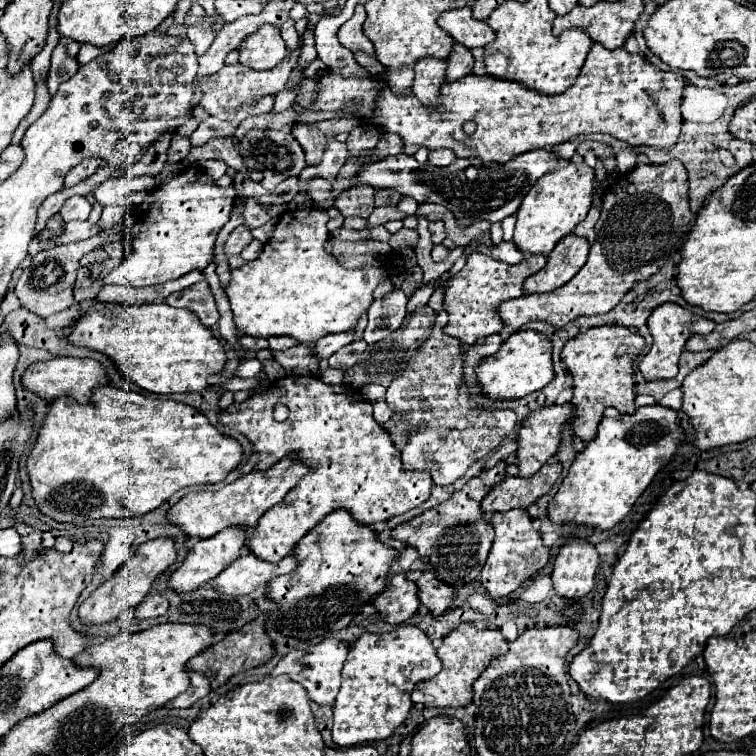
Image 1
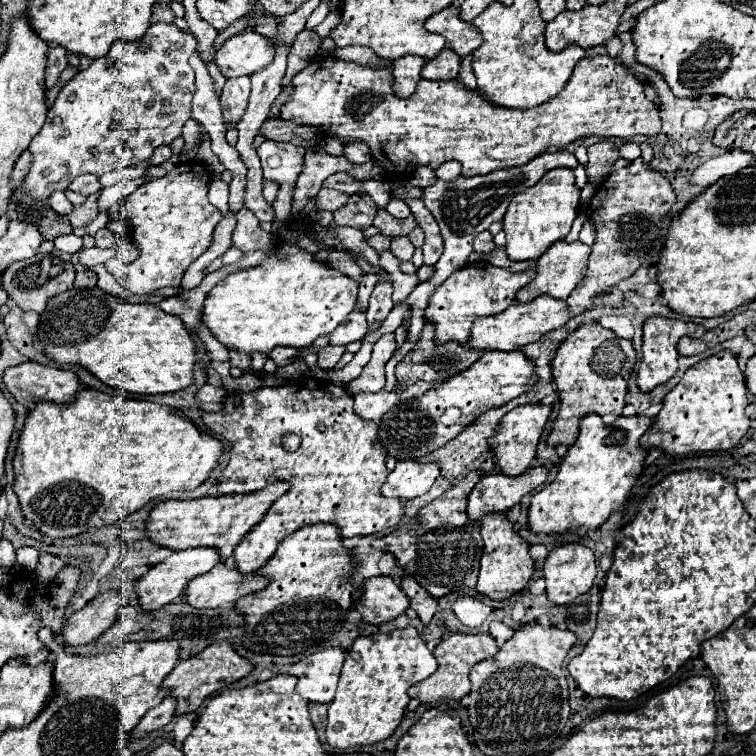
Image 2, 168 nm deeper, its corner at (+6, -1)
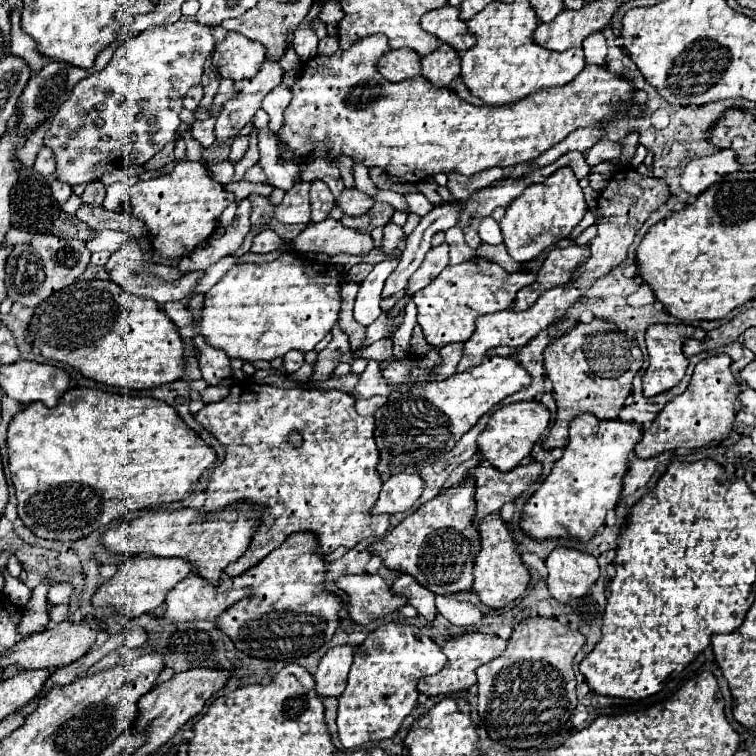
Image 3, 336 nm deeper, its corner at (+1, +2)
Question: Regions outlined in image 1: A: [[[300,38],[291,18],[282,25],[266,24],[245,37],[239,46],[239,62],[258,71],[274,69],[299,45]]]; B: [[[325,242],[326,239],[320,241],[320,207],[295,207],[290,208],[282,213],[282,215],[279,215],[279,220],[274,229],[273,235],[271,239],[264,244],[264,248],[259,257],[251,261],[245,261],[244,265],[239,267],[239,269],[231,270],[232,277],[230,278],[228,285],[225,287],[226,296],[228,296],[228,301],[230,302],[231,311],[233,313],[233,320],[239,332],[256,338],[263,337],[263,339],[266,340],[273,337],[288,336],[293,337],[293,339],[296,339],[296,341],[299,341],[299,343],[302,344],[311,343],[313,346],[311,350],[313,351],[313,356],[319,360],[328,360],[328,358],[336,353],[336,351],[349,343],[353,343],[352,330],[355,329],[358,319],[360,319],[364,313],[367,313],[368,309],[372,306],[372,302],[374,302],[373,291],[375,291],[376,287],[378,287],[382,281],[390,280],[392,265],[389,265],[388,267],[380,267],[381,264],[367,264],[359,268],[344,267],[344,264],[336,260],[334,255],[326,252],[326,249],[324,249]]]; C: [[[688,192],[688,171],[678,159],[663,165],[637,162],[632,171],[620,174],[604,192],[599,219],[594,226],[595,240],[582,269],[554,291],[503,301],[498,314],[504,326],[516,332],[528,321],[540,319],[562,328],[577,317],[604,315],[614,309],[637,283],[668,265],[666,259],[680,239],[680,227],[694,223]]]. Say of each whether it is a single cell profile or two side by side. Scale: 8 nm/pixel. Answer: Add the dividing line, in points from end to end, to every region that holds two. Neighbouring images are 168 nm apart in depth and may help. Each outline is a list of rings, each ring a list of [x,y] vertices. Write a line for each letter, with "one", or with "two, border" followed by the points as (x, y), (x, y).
A: two, border (279, 27), (279, 33), (287, 46), (289, 54)
B: two, border (351, 331), (330, 333), (318, 338), (311, 344)
C: one

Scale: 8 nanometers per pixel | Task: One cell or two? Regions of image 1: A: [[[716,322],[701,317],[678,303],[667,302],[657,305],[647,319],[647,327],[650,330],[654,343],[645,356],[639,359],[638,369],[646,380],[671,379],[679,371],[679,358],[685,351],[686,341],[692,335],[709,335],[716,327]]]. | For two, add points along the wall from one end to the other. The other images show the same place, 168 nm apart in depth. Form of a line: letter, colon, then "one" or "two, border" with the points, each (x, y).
A: one

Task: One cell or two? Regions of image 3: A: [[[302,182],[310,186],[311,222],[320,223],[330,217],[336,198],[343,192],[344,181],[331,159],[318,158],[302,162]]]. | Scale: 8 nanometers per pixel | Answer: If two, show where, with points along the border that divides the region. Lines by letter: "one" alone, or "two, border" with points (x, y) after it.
A: two, border (307, 181), (314, 178), (320, 179), (336, 197)

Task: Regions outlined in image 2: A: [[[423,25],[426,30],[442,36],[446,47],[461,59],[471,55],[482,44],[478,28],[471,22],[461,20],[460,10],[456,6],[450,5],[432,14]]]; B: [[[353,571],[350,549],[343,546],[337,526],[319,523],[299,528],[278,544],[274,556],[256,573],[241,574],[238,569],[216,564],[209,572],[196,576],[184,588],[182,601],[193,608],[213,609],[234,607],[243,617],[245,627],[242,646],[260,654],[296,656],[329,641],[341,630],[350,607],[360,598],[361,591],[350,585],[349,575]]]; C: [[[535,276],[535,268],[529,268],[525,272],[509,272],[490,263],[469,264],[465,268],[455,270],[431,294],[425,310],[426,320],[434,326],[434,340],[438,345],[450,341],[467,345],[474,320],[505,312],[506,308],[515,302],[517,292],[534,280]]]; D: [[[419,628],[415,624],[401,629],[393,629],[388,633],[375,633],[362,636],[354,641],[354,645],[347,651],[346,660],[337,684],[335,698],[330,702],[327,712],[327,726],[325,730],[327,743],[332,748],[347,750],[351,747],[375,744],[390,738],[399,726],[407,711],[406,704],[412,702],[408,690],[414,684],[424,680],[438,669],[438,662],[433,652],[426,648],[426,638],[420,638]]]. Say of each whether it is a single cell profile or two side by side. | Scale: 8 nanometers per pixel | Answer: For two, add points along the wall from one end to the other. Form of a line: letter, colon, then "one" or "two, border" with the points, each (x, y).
A: one
B: two, border (254, 573), (263, 576), (267, 580), (266, 585), (255, 592), (242, 596), (233, 606)
C: one
D: one

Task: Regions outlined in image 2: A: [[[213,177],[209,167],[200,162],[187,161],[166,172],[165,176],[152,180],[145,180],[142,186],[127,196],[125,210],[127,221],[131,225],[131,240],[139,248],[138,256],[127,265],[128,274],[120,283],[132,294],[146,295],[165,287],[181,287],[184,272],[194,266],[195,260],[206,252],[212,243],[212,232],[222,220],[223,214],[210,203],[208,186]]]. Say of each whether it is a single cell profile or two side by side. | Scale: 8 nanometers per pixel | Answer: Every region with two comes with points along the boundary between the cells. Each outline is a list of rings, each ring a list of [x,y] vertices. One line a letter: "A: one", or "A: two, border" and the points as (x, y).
A: one

